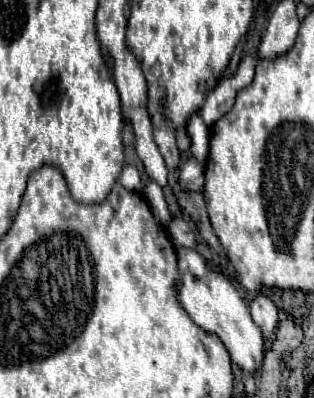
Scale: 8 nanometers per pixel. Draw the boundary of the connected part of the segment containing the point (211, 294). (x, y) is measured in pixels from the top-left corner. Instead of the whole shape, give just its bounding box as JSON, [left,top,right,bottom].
[178,248,264,372]

